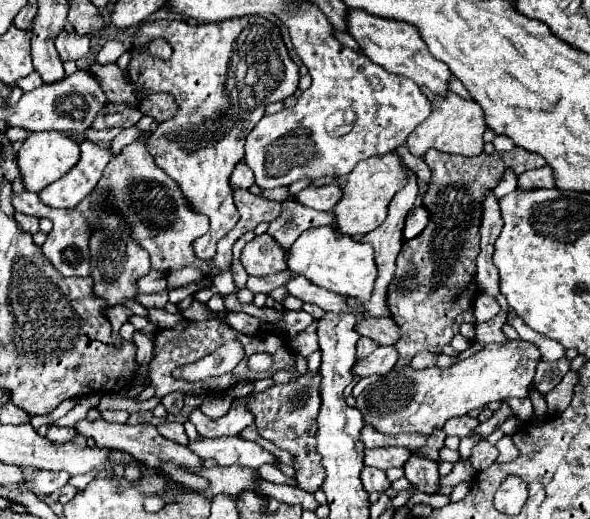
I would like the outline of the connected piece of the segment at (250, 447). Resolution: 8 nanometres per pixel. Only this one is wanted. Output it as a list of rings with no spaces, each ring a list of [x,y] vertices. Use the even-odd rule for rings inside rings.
[[[239,435],[231,439],[199,439],[191,441],[189,447],[201,457],[213,457],[219,465],[239,465],[259,469],[261,465],[277,465],[277,457],[259,447],[255,441],[247,441]]]

